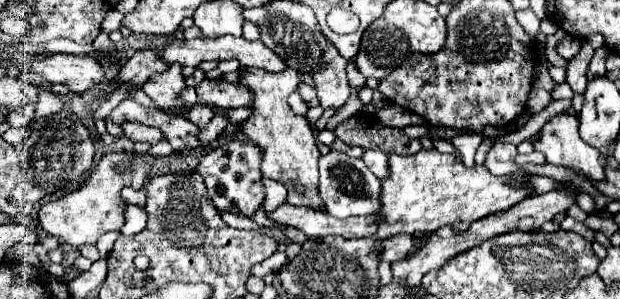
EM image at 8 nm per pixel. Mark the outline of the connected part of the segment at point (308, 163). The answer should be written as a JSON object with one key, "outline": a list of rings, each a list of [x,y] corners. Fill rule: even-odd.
{"outline":[[[245,68],[245,72],[239,76],[239,84],[249,88],[249,92],[253,94],[251,116],[243,122],[243,134],[249,138],[249,142],[259,146],[263,152],[263,162],[261,162],[263,176],[287,186],[289,204],[323,210],[323,202],[317,196],[317,180],[319,180],[317,160],[321,156],[317,150],[317,140],[305,116],[295,114],[287,102],[289,94],[295,92],[299,84],[299,72],[293,68],[287,68],[285,72],[273,74],[261,68],[251,68],[251,70]],[[295,184],[305,186],[305,194],[295,192],[293,190]]]}

